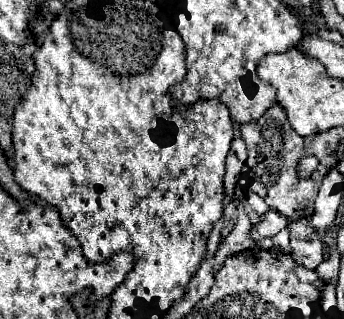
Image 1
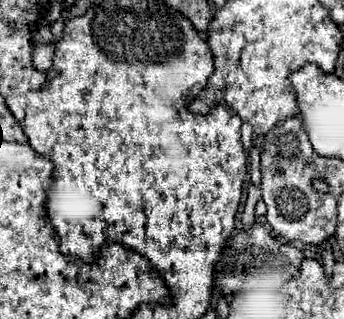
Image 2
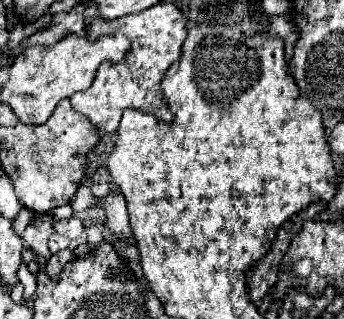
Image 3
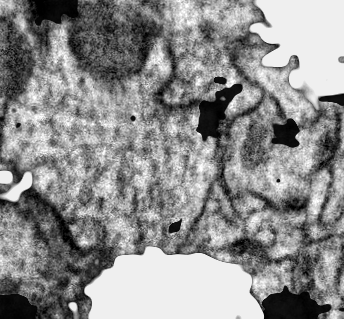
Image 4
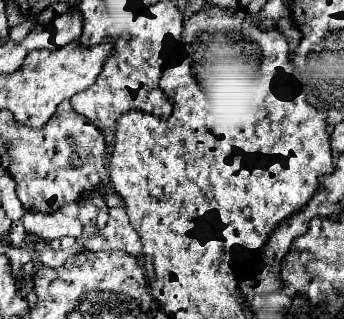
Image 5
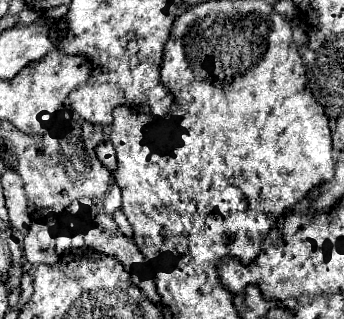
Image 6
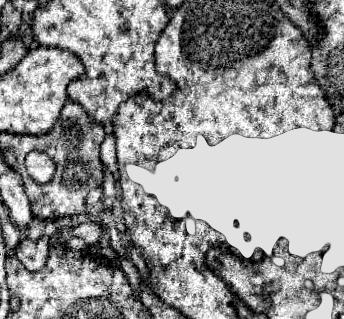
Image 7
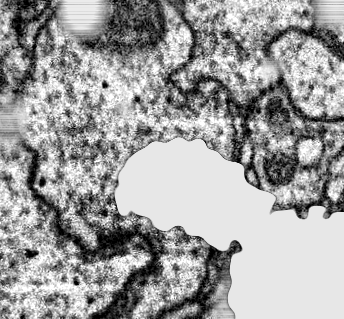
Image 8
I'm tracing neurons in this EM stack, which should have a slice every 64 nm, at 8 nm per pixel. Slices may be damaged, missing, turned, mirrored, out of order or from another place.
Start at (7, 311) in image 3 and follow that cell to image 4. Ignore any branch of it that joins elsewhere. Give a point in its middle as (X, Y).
(328, 261)

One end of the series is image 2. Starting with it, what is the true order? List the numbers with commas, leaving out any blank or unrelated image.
2, 8, 7, 1, 6, 4, 5, 3

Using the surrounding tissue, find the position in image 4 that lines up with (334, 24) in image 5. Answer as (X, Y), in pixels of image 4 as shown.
(1, 10)

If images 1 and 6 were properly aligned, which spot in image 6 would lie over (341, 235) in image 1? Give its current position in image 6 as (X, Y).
(2, 235)

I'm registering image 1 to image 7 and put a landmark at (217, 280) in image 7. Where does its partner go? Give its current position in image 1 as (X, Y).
(126, 280)

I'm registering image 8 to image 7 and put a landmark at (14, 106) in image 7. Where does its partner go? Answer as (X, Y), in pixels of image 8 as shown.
(334, 90)

